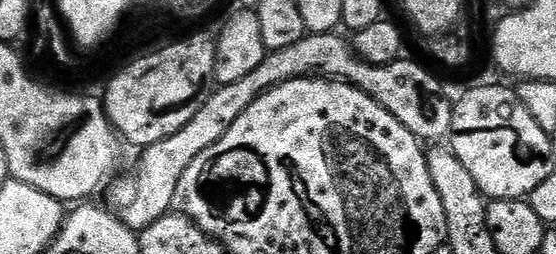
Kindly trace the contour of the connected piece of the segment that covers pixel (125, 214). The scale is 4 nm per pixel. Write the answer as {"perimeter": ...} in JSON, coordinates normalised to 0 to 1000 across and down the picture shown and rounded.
{"perimeter":[[[552,130],[545,154],[532,161],[532,177],[480,209],[475,240],[468,240],[453,287],[432,303],[432,319],[387,339],[360,445],[353,445],[353,461],[345,461],[345,476],[338,476],[324,524],[261,583],[241,689],[219,689],[207,713],[201,803],[205,843],[245,917],[254,917],[266,886],[288,870],[288,854],[308,843],[317,728],[324,728],[331,665],[338,665],[338,650],[345,650],[345,634],[353,634],[367,587],[388,571],[388,555],[396,555],[396,539],[417,508],[424,461],[432,461],[432,445],[439,445],[453,398],[520,311],[604,311],[633,327],[662,366],[662,382],[691,413],[691,429],[698,429],[698,445],[705,445],[705,461],[712,461],[712,476],[719,476],[719,492],[727,492],[727,508],[741,520],[754,555],[781,571],[808,535],[817,406],[802,394],[802,374],[777,283],[764,280],[752,248],[736,248],[730,224],[718,224],[691,256],[669,256],[644,228],[635,181],[624,157],[621,169],[612,142],[608,130]]]}

